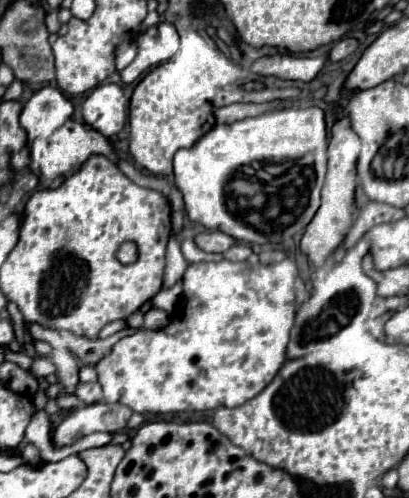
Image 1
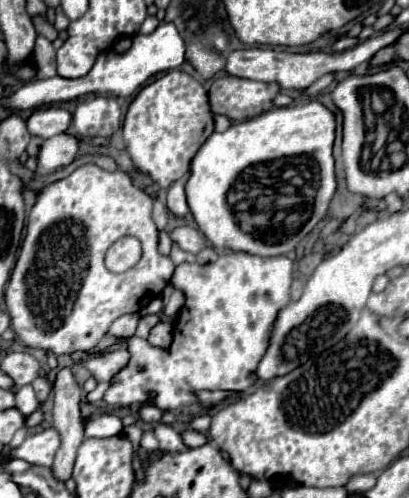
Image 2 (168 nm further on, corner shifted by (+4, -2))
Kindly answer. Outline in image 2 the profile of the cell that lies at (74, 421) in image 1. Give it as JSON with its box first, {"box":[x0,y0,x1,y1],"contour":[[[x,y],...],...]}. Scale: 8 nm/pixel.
{"box":[9,428,61,466],"contour":[[[47,428],[43,432],[31,434],[25,438],[25,442],[19,448],[11,448],[9,454],[23,458],[37,466],[49,466],[53,464],[53,456],[61,444],[61,438],[57,436],[55,428]]]}

